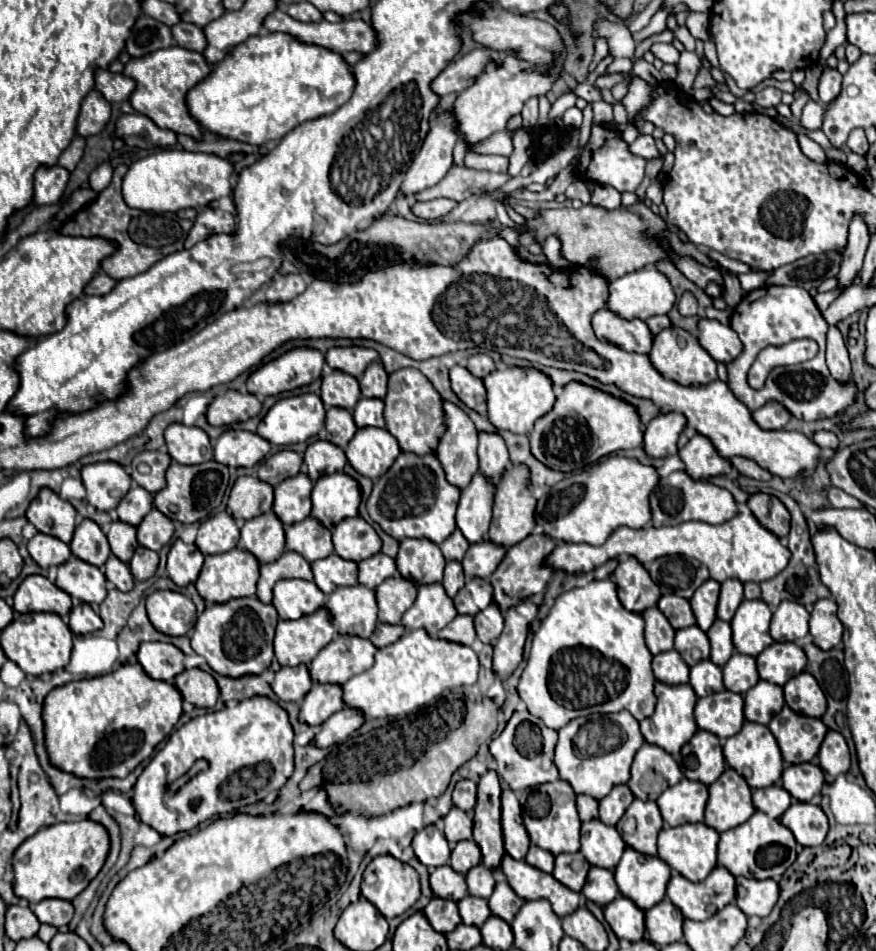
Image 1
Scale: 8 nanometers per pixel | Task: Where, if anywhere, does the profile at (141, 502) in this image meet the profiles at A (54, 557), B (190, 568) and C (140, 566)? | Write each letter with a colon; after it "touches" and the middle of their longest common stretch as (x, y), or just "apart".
A: apart
B: apart
C: apart

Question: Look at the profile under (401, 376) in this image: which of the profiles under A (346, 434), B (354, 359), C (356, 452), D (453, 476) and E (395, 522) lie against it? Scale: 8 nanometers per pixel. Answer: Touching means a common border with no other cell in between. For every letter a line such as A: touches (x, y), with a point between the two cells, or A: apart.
A: apart
B: apart
C: touches (394, 438)
D: touches (445, 427)
E: touches (418, 455)

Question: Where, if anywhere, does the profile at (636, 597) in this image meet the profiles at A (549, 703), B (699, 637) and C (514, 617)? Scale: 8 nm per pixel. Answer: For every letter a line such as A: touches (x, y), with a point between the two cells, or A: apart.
A: touches (620, 601)
B: apart
C: apart

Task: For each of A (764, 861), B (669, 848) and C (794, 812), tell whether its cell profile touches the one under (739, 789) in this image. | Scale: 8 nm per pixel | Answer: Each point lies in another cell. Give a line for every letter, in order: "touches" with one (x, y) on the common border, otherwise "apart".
A: touches (739, 824)
B: touches (710, 827)
C: apart

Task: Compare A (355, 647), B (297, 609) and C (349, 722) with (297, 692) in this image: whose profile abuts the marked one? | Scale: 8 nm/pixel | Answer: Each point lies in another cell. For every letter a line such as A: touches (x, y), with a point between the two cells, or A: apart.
A: touches (309, 674)
B: apart
C: apart

